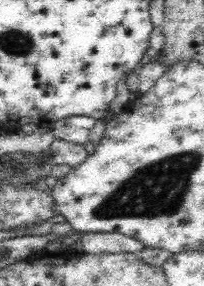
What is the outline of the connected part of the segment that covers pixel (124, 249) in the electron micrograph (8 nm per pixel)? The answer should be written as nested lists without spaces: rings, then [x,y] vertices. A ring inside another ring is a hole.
[[[116,232],[83,233],[80,240],[82,253],[90,255],[136,253],[143,250],[143,243],[139,240]]]

